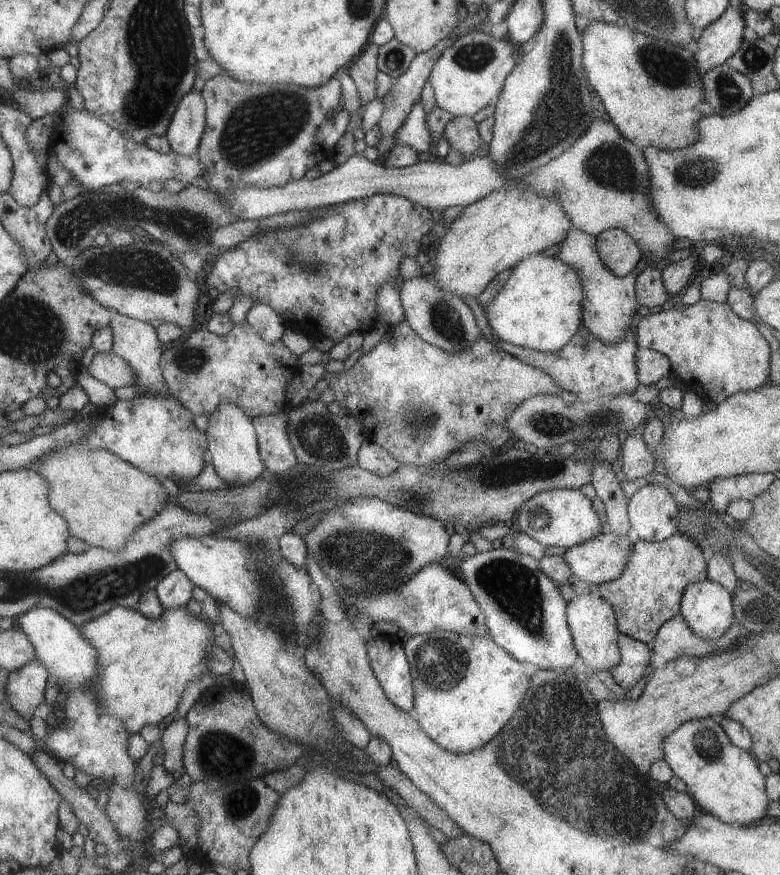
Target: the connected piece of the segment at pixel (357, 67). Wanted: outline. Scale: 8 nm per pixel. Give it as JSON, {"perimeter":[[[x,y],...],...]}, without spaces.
{"perimeter":[[[368,43],[365,46],[359,58],[348,68],[348,76],[353,80],[360,105],[365,106],[375,97],[375,76],[377,76],[377,58],[378,47],[375,44]]]}

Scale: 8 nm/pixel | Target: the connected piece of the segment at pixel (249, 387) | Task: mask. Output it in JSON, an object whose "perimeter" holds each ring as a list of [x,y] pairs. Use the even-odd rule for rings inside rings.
{"perimeter":[[[245,320],[235,324],[223,336],[211,334],[203,326],[194,328],[178,342],[163,347],[159,366],[169,395],[177,398],[193,416],[209,417],[215,406],[225,400],[237,404],[249,419],[277,414],[289,404],[285,391],[299,368],[297,357],[289,352],[281,339],[275,344],[263,342]]]}

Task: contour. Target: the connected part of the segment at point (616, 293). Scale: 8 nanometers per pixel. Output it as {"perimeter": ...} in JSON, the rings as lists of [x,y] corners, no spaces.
{"perimeter":[[[572,227],[567,230],[565,238],[557,244],[558,251],[553,255],[555,260],[559,260],[561,264],[569,266],[582,286],[582,327],[591,332],[595,338],[599,338],[605,344],[615,344],[619,340],[623,340],[625,330],[631,324],[631,318],[635,314],[637,302],[635,302],[635,292],[633,292],[633,284],[640,271],[646,267],[646,263],[639,262],[639,266],[635,266],[635,270],[627,276],[617,278],[603,266],[597,250],[597,239],[594,236],[585,234],[583,231]]]}

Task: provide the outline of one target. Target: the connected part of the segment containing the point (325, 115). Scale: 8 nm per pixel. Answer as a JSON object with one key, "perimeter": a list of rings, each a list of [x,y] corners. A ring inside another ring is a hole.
{"perimeter":[[[220,72],[211,80],[205,81],[200,95],[205,106],[205,127],[195,157],[203,164],[203,168],[207,168],[204,177],[209,189],[215,193],[243,186],[278,188],[288,182],[289,178],[301,179],[309,168],[325,158],[331,159],[335,146],[335,142],[331,142],[333,132],[337,132],[339,140],[349,124],[349,112],[341,102],[341,84],[334,77],[317,88],[299,88],[289,84],[237,82]]]}

